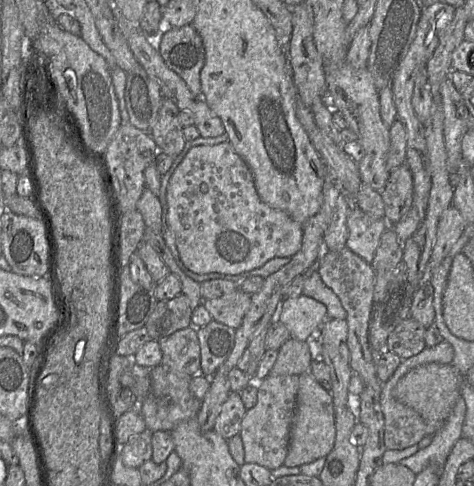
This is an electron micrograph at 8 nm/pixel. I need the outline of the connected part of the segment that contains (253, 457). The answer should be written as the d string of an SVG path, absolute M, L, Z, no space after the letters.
M268 375L257 381L257 402L246 410L241 422L240 437L243 441L246 463L255 463L269 470L284 464L288 454L290 427L296 408L299 375Z

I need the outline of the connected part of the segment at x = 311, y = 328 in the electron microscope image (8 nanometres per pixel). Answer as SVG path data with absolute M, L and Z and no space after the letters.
M301 294L281 301L277 318L289 330L291 338L299 341L318 340L318 333L327 318L326 306Z

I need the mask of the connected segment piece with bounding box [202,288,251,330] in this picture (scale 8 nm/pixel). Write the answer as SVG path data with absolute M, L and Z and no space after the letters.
M240 288L234 293L220 298L202 300L212 318L233 329L241 326L243 318L251 305L251 294Z

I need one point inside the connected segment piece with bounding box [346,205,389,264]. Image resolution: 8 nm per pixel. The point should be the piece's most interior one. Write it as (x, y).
(364, 232)

